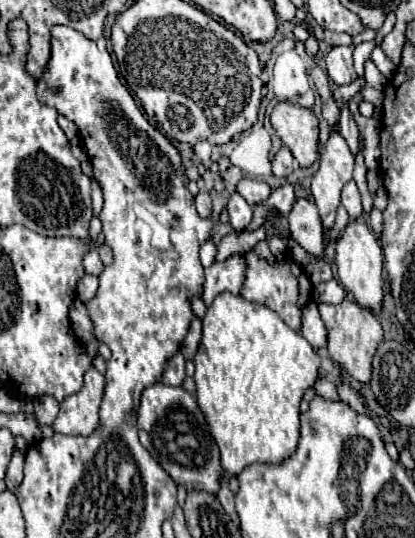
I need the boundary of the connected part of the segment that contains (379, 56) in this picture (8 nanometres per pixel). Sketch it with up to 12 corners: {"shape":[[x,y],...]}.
{"shape":[[380,47],[372,51],[370,59],[388,81],[397,66]]}

